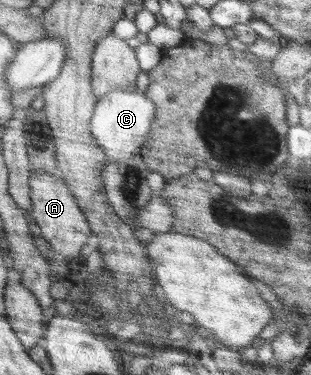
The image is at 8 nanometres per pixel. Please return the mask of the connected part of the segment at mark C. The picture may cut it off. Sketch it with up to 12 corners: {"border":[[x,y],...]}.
{"border":[[136,90],[107,91],[90,133],[112,161],[139,155],[155,103]]}

